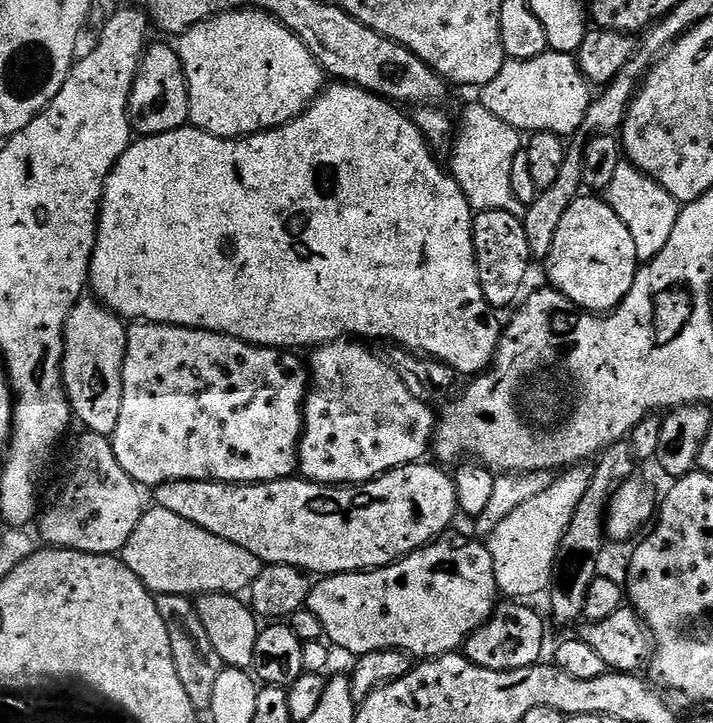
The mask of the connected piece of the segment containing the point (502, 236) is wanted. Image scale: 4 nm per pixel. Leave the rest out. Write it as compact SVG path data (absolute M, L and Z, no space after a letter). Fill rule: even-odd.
M477 212L472 218L472 237L482 294L489 309L501 310L516 304L518 286L522 285L528 264L534 257L526 242L523 219L505 212Z

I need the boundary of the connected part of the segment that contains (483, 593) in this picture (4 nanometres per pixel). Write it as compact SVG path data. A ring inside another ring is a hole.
M464 536L448 539L429 542L386 568L374 568L371 572L343 572L317 579L308 595L306 607L316 615L318 622L322 622L325 637L333 645L336 643L338 647L353 652L356 658L371 652L402 652L413 658L455 653L463 649L468 638L496 611L498 589L487 543L476 538L467 540Z

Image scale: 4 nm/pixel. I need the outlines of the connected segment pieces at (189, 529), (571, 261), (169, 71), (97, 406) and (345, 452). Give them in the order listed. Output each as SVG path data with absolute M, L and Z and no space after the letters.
M158 506L145 511L133 534L125 537L123 544L120 559L155 595L241 595L251 587L263 568L261 560L248 550Z
M584 194L572 203L570 210L566 210L566 214L562 214L562 222L558 222L558 230L554 233L554 246L550 246L550 254L546 261L546 267L548 284L555 288L557 292L561 292L567 300L574 302L577 309L593 314L607 314L624 301L626 294L630 294L630 290L634 286L634 278L638 271L638 261L636 251L634 250L634 238L630 238L630 230L626 230L626 226L622 226L622 218L618 218L618 214L614 214L614 210L610 210L607 202L597 198L595 195Z
M154 44L140 60L140 68L128 99L128 121L137 137L166 134L189 123L188 83L179 51L173 45L171 48L168 44Z
M95 298L80 299L64 323L64 388L68 391L75 419L79 423L81 420L83 427L94 434L111 438L118 426L118 414L122 414L122 374L127 341L125 321Z
M352 338L343 340L334 340L330 344L322 344L311 349L310 356L312 360L307 361L310 373L310 383L308 385L308 396L304 400L304 430L300 434L300 463L298 472L305 480L313 480L316 484L331 484L333 486L343 486L345 484L365 484L366 481L380 476L383 472L389 472L395 468L401 468L403 464L415 464L423 461L424 456L429 455L430 445L434 440L434 433L438 423L437 413L431 412L427 408L425 401L421 397L416 396L406 386L406 382L402 382L400 373L392 367L387 359L375 356L363 343L357 342Z

